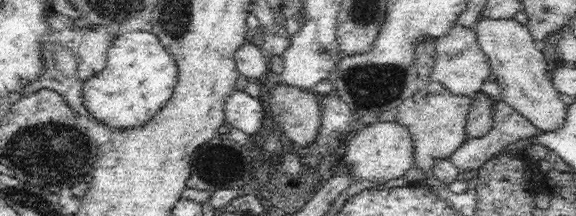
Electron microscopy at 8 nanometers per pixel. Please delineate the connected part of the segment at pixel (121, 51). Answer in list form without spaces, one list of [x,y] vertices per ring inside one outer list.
[[[137,26],[131,28],[131,30],[125,28],[123,34],[119,34],[113,40],[106,54],[104,69],[99,73],[95,73],[83,84],[83,103],[85,103],[87,110],[101,124],[109,126],[112,130],[135,128],[147,124],[151,117],[155,116],[169,102],[175,84],[177,84],[175,57],[171,57],[171,54],[167,53],[158,37],[152,32],[139,30]]]

